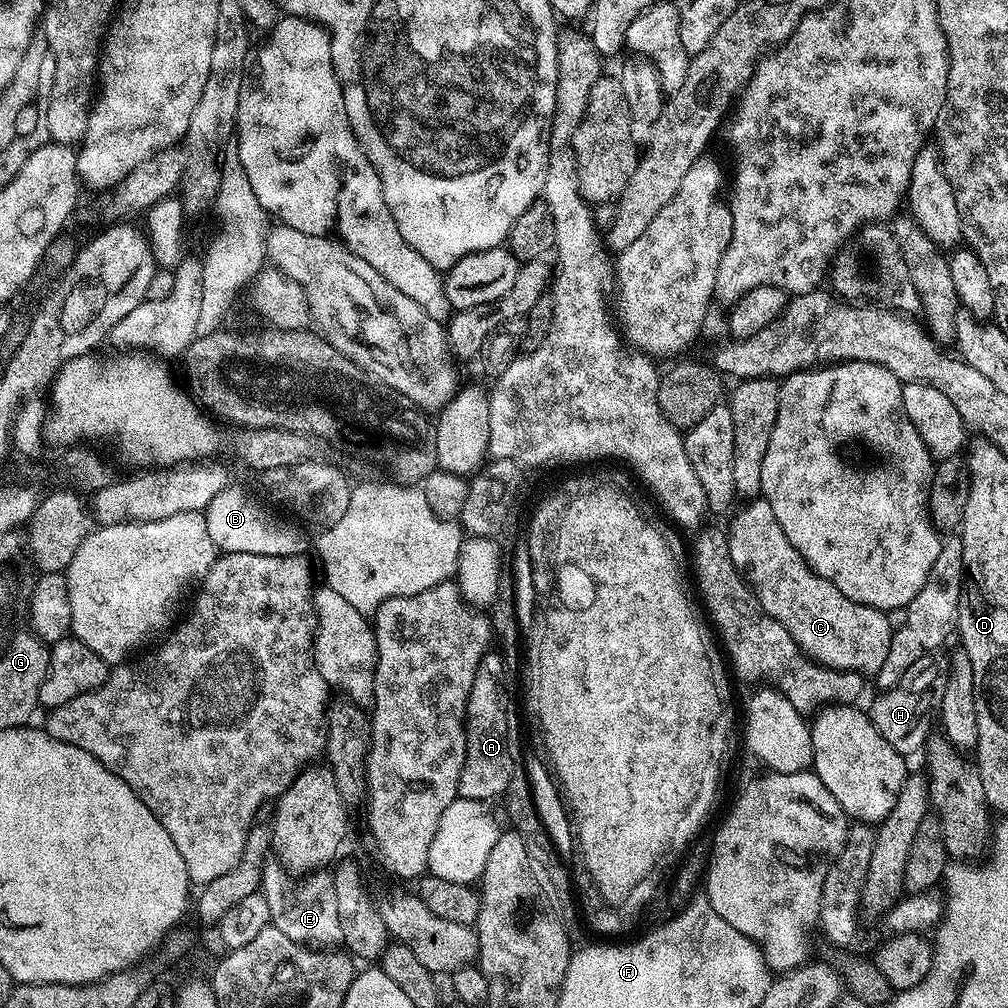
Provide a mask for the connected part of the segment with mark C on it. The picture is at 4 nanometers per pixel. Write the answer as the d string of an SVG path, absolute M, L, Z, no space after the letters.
M762 498L747 501L745 508L732 520L732 525L727 525L728 549L734 566L740 571L749 588L756 594L756 600L794 638L794 642L804 651L809 660L815 660L818 664L824 664L828 668L835 668L838 672L858 672L861 674L875 674L880 671L882 662L886 662L886 653L890 651L890 642L894 631L893 621L889 613L880 611L879 608L871 608L865 604L854 602L838 590L826 578L822 578L809 566L790 546L790 538L782 531L782 525L778 523L778 517L770 507L770 502Z

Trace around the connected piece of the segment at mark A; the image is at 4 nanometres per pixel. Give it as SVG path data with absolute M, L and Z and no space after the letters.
M499 651L484 653L482 662L474 674L474 686L470 686L468 705L464 715L466 734L466 758L462 762L462 774L458 778L457 797L462 800L483 800L503 797L512 777L517 775L520 748L520 716L516 713L516 700L508 689L504 677L506 663Z

